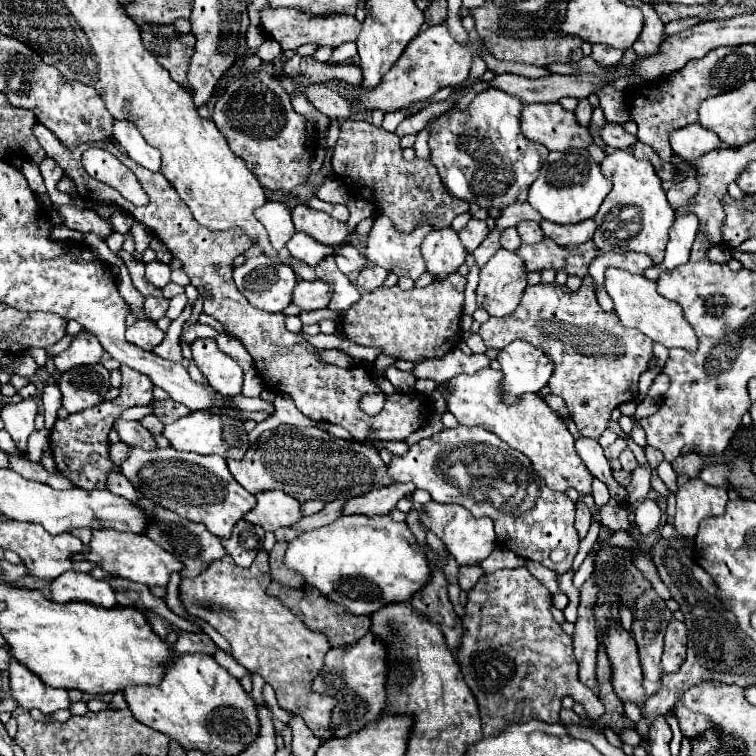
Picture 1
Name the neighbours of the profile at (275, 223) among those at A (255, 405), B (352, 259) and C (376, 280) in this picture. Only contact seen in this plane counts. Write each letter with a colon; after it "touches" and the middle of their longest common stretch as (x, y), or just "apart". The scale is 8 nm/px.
A: apart
B: apart
C: apart

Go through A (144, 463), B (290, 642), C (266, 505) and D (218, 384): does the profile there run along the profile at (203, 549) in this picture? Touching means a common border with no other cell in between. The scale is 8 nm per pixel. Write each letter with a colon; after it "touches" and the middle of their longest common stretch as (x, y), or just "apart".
A: touches (183, 517)
B: touches (204, 568)
C: apart
D: apart

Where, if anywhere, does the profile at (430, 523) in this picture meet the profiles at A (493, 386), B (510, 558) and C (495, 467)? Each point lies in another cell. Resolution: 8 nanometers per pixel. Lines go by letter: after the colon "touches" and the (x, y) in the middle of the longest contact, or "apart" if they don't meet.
A: apart
B: touches (489, 553)
C: touches (472, 514)

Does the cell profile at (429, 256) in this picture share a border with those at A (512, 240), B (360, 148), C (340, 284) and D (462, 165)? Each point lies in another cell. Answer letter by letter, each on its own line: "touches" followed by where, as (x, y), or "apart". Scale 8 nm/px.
A: apart
B: touches (442, 228)
C: apart
D: apart

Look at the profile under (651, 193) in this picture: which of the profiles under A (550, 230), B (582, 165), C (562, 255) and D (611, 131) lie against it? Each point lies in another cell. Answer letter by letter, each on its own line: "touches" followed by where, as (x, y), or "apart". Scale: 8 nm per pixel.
A: touches (595, 228)
B: touches (608, 192)
C: touches (595, 246)
D: touches (620, 149)

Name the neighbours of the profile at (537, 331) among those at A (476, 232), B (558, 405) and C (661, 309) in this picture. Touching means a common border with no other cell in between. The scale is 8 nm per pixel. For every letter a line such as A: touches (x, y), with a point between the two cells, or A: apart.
A: apart
B: touches (564, 403)
C: touches (632, 327)

